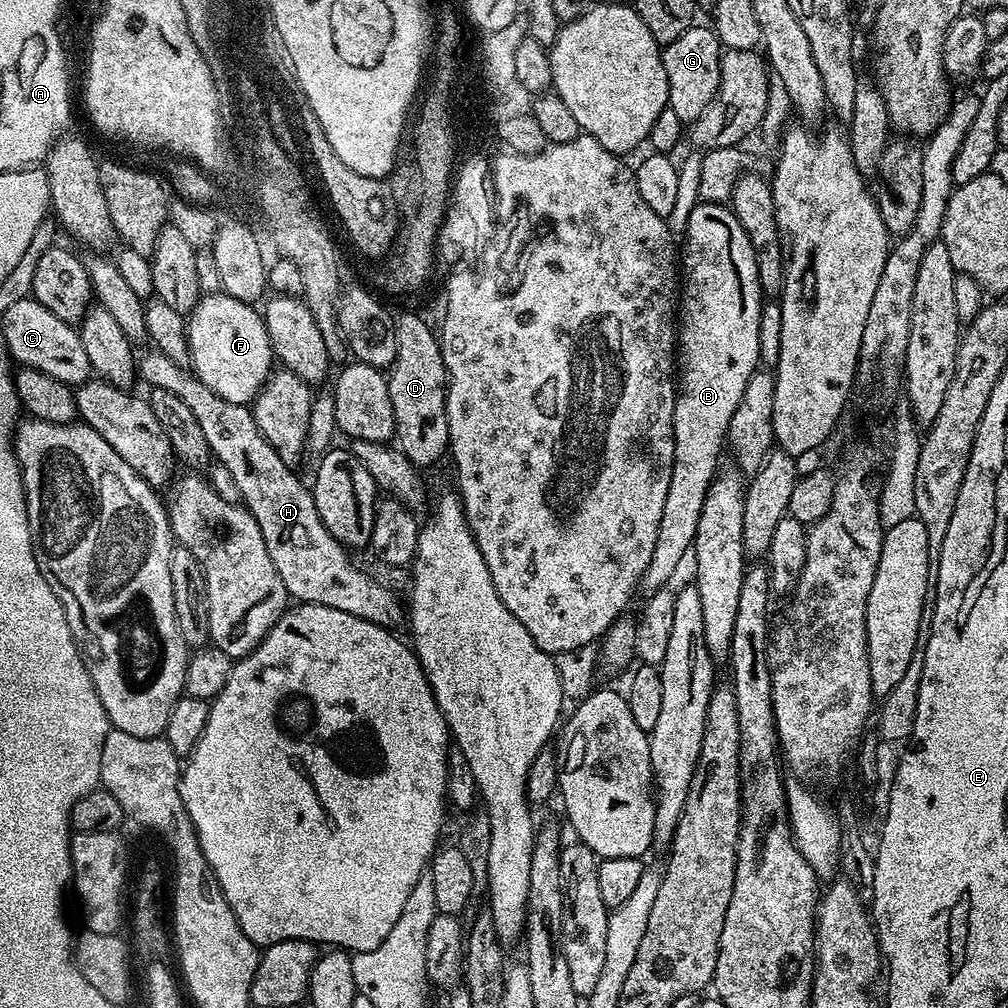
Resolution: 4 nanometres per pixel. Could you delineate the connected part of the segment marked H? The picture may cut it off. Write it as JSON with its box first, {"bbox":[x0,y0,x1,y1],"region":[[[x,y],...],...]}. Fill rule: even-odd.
{"bbox":[138,350,406,630],"region":[[[148,350],[144,357],[139,357],[138,376],[153,389],[172,391],[190,406],[191,413],[202,426],[211,455],[226,466],[238,482],[242,503],[258,522],[266,550],[270,550],[270,562],[274,562],[274,570],[278,570],[278,578],[282,578],[282,586],[286,586],[293,601],[346,610],[346,614],[354,614],[354,618],[374,622],[389,630],[405,627],[406,608],[401,597],[379,585],[371,571],[363,572],[348,557],[351,556],[349,549],[339,544],[330,530],[326,530],[318,506],[314,506],[309,485],[303,484],[292,473],[295,471],[282,462],[274,446],[266,442],[262,430],[258,430],[254,422],[249,405],[218,398],[218,394],[214,394],[214,390],[210,390],[210,386],[203,384],[188,368],[178,366],[159,350]]]}

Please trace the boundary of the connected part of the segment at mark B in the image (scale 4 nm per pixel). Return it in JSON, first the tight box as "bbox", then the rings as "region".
{"bbox":[642,202,762,594],"region":[[[707,202],[697,203],[697,208],[693,210],[688,216],[688,229],[685,230],[684,236],[688,239],[688,245],[682,248],[682,291],[678,296],[678,391],[676,394],[676,405],[674,406],[674,466],[672,467],[672,473],[670,474],[670,490],[666,494],[666,506],[662,506],[662,522],[658,522],[658,542],[654,542],[654,554],[650,558],[650,566],[646,566],[644,571],[644,578],[642,581],[642,588],[645,588],[645,593],[651,594],[658,589],[665,587],[669,583],[668,579],[675,574],[680,568],[680,563],[684,560],[684,555],[693,551],[696,543],[696,531],[698,530],[698,518],[702,518],[702,502],[706,502],[706,494],[710,490],[713,480],[718,475],[718,467],[716,463],[720,460],[720,447],[725,447],[726,437],[728,434],[728,427],[730,426],[730,418],[734,415],[734,410],[738,407],[738,402],[742,399],[742,394],[745,393],[746,384],[750,381],[751,376],[758,371],[758,365],[760,364],[760,351],[758,350],[758,318],[760,317],[760,305],[762,303],[762,293],[760,290],[760,283],[758,282],[758,262],[756,261],[756,255],[754,254],[754,246],[750,246],[750,238],[746,238],[746,230],[742,230],[742,222],[738,222],[738,218],[733,214],[731,207],[728,204],[710,204]]]}

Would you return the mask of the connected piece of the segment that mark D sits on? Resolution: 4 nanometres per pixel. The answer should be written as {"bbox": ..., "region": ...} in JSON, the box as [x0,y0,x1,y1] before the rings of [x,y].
{"bbox":[387,312,449,466],"region":[[[404,312],[395,317],[396,341],[398,350],[392,363],[387,369],[388,389],[390,390],[390,406],[394,406],[394,422],[396,423],[395,443],[401,452],[410,458],[410,462],[417,466],[432,464],[435,460],[445,459],[449,451],[448,419],[446,418],[446,398],[448,397],[448,375],[446,366],[442,362],[440,341],[434,328],[431,328],[416,312]]]}

